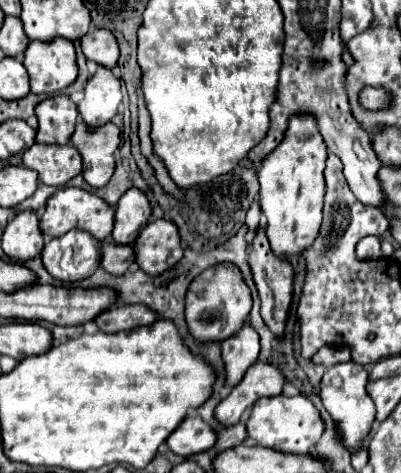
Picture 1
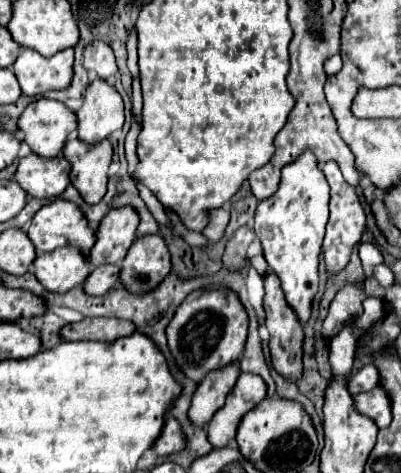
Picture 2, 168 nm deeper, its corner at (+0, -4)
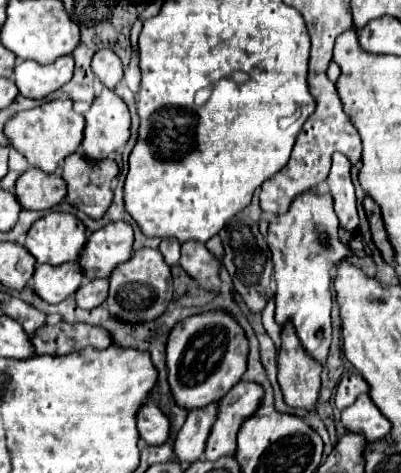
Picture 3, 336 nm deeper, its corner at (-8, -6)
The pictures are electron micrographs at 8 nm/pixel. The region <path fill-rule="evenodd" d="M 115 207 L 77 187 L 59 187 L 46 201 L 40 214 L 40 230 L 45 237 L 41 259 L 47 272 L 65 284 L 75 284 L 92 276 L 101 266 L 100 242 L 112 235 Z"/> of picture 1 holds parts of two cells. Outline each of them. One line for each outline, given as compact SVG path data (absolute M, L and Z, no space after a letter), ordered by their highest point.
M59 187L55 194L52 194L46 201L45 209L40 214L40 230L45 237L45 241L57 238L66 234L73 228L85 230L97 240L104 240L112 235L112 229L115 218L115 207L105 200L88 192L82 188L77 187Z
M73 228L47 241L41 259L47 272L65 284L75 284L92 276L101 266L100 242L95 236Z

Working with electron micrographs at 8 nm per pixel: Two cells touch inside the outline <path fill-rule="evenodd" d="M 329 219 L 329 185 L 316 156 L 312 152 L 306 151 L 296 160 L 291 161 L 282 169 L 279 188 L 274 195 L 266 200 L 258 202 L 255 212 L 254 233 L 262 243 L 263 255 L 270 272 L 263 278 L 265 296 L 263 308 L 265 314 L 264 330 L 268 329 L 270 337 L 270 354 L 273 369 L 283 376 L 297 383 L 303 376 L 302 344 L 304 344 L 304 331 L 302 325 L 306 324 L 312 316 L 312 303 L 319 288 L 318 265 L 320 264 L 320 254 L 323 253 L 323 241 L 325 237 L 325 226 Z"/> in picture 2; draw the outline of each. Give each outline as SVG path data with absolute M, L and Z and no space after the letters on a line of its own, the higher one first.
M309 151L301 153L301 156L296 157L296 160L291 161L291 164L282 169L279 188L274 195L259 201L256 208L254 233L262 243L264 259L268 263L270 272L276 274L277 279L280 279L281 291L301 325L310 320L312 300L319 290L318 265L320 264L320 254L323 253L322 246L328 219L329 185L316 156Z
M269 272L263 280L265 291L263 308L266 312L264 330L268 329L270 332L270 337L267 336L267 340L270 347L271 364L280 376L297 383L303 376L302 344L304 344L304 331L302 331L302 325L298 322L294 310L290 308L283 291L281 291L281 282L280 279L277 279L276 274Z

